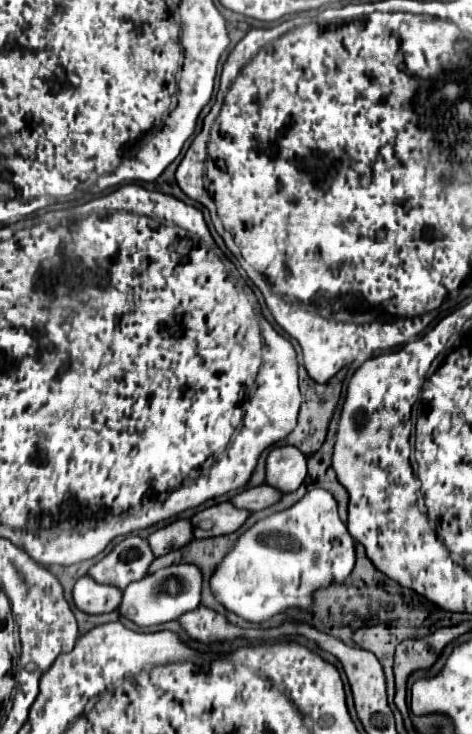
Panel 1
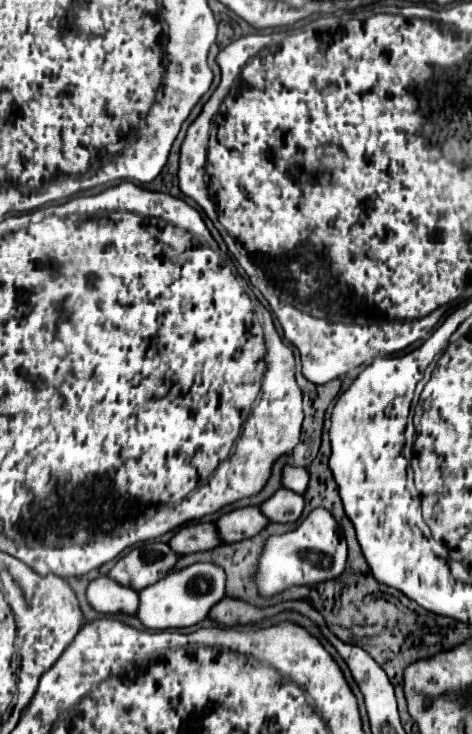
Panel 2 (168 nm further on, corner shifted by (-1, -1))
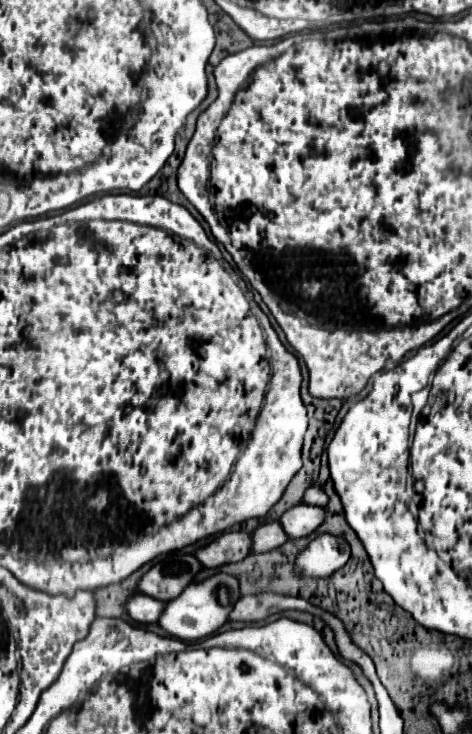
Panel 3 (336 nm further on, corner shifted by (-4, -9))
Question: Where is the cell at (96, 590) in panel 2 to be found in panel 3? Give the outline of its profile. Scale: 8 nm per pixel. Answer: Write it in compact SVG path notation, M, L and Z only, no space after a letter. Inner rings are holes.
M132 594L128 596L126 604L124 604L128 616L140 624L152 624L158 620L160 610L164 608L164 602L146 596L146 594Z

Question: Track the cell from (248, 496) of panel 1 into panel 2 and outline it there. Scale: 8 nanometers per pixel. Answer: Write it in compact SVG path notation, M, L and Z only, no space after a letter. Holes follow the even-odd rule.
M287 488L277 490L267 502L261 504L261 512L271 520L271 522L297 522L301 512L305 508L305 498L297 492L291 492Z

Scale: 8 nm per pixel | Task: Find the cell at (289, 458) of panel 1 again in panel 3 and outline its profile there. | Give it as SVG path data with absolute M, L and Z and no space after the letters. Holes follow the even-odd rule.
M310 486L310 488L304 492L304 502L306 502L306 504L312 504L312 506L326 506L328 496L320 490L320 486Z

